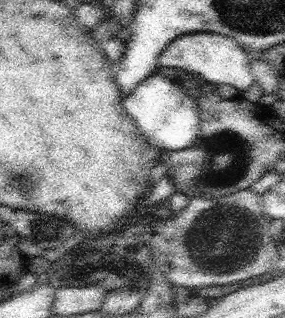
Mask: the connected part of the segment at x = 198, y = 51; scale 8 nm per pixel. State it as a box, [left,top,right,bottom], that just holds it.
[158,31,257,93]

